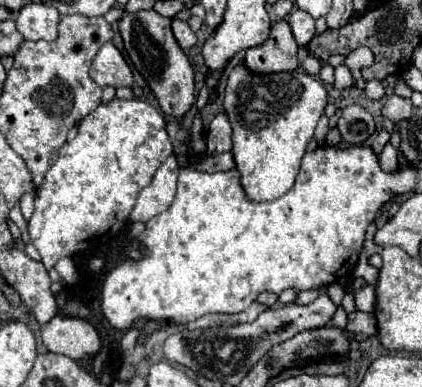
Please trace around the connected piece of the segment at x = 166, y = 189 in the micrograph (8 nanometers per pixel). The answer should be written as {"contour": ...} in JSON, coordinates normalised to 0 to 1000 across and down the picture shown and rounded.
{"contour":[[[400,403],[367,444],[358,475],[329,496],[306,574],[348,574],[363,558],[382,553],[386,543],[396,543],[415,512],[419,455],[424,455],[419,413],[415,403]]]}

